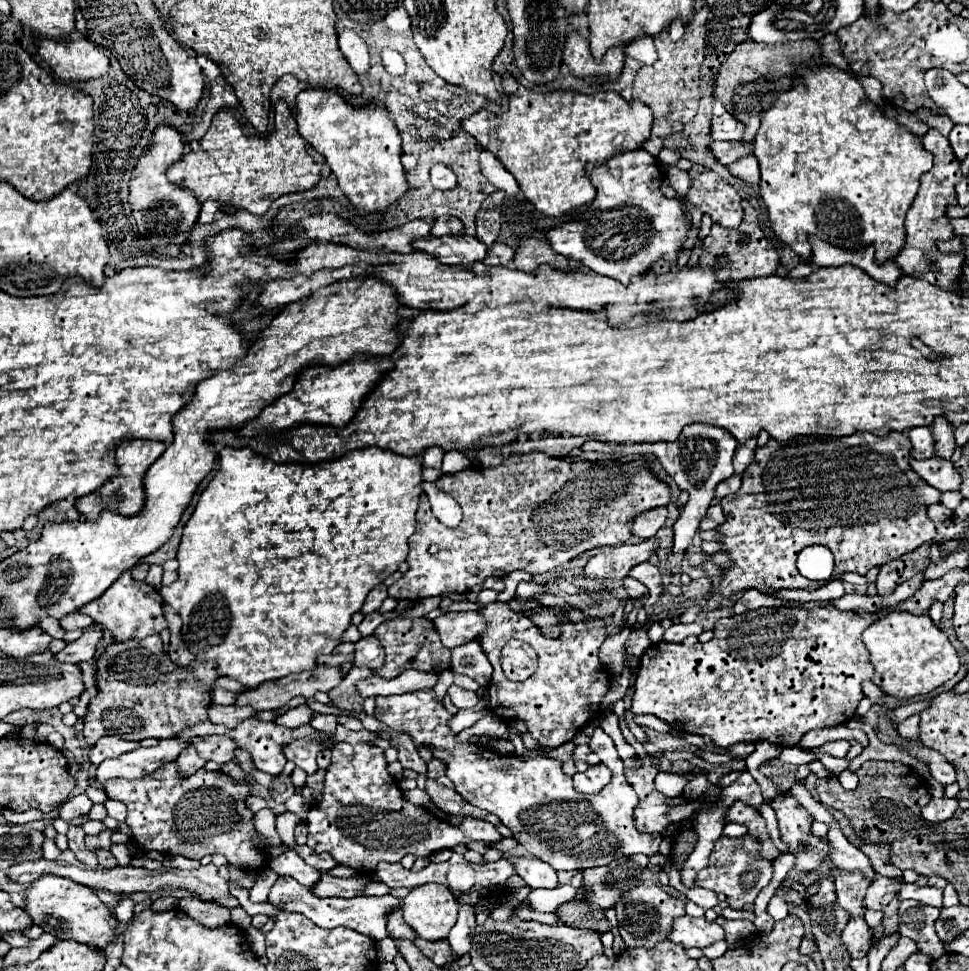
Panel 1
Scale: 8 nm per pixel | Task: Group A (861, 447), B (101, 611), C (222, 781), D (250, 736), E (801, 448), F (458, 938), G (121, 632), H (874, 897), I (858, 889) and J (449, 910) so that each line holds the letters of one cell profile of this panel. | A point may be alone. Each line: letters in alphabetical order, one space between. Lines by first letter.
A E
B G
C
D
F
H
I
J

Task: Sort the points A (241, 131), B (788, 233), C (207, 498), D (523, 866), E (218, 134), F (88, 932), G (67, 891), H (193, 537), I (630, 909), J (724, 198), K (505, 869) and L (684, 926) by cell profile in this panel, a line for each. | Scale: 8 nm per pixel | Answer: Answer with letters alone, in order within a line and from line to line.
A E
B
C H
D
F G
I
J
K
L

